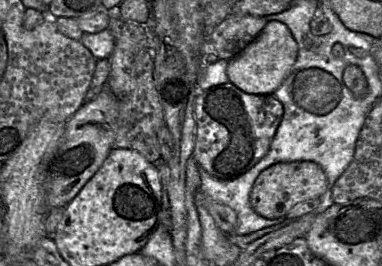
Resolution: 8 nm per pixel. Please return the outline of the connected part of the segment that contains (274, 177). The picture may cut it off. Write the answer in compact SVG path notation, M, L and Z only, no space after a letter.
M279 162L259 174L253 184L250 201L254 211L259 215L267 219L277 219L286 216L292 208L306 200L320 198L327 188L327 176L316 162Z

